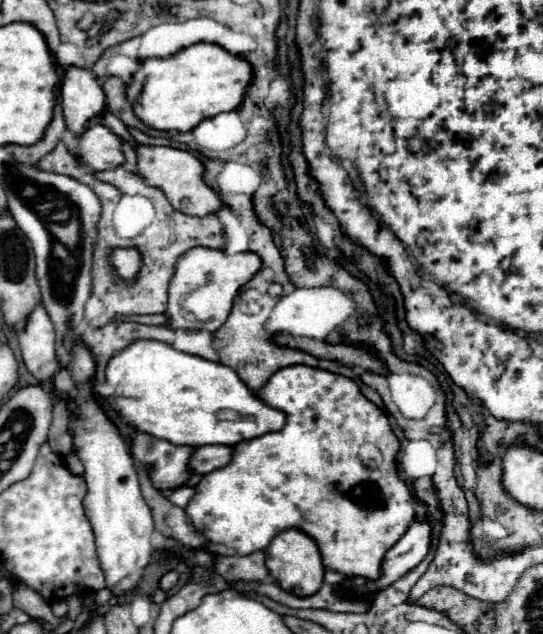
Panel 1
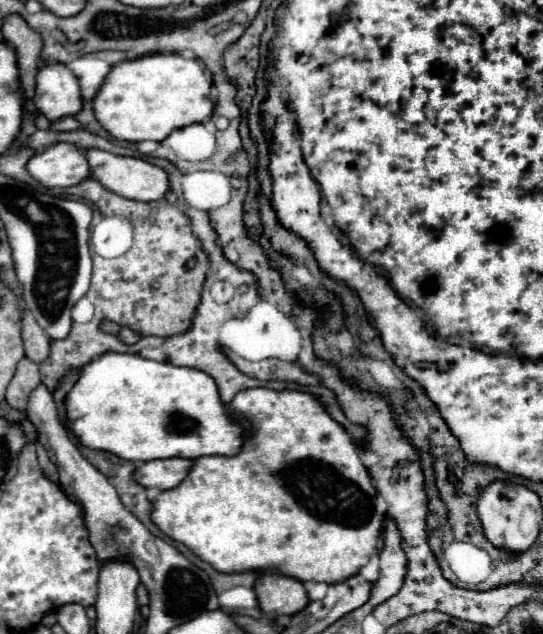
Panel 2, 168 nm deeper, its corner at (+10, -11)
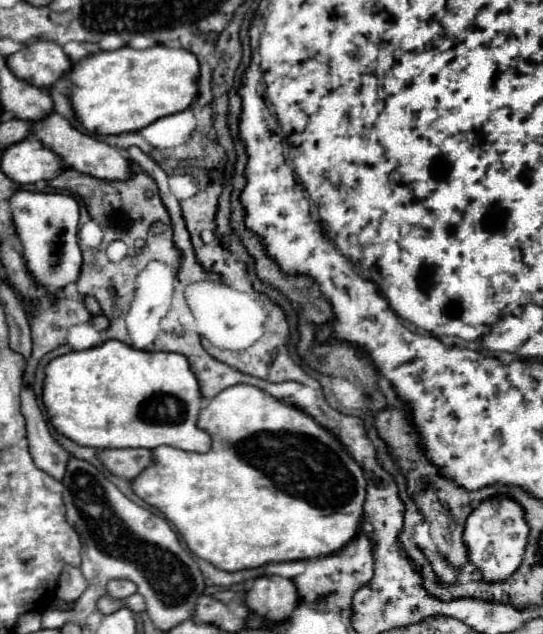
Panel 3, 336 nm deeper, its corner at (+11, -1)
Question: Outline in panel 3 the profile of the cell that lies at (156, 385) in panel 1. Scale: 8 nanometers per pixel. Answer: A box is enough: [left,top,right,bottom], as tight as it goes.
[42,341,212,453]

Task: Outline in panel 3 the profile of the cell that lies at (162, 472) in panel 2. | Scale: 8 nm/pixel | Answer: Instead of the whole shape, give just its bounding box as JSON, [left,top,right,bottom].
[100,449,154,479]

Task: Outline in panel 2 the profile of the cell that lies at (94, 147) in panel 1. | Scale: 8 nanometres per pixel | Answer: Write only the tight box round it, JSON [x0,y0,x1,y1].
[27,143,89,187]

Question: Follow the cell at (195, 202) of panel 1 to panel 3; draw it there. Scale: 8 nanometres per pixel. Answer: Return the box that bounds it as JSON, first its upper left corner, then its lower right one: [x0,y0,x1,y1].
[34,113,132,181]

